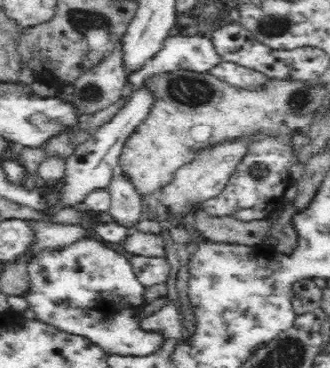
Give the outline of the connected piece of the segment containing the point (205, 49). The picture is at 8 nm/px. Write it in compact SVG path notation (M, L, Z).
M175 36L165 39L163 48L153 57L153 60L131 76L128 82L136 89L155 73L172 72L175 68L186 68L203 74L218 71L223 59L217 54L212 39L207 37Z

